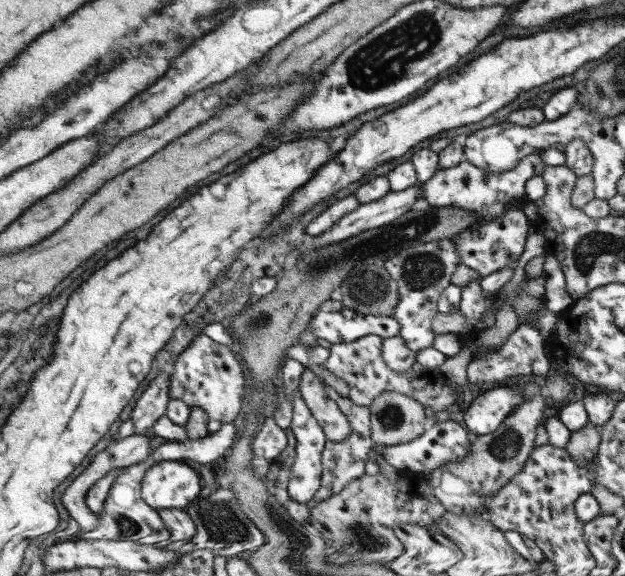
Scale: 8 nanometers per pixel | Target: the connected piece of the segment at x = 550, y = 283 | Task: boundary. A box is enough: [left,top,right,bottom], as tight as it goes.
[542,252,574,315]

